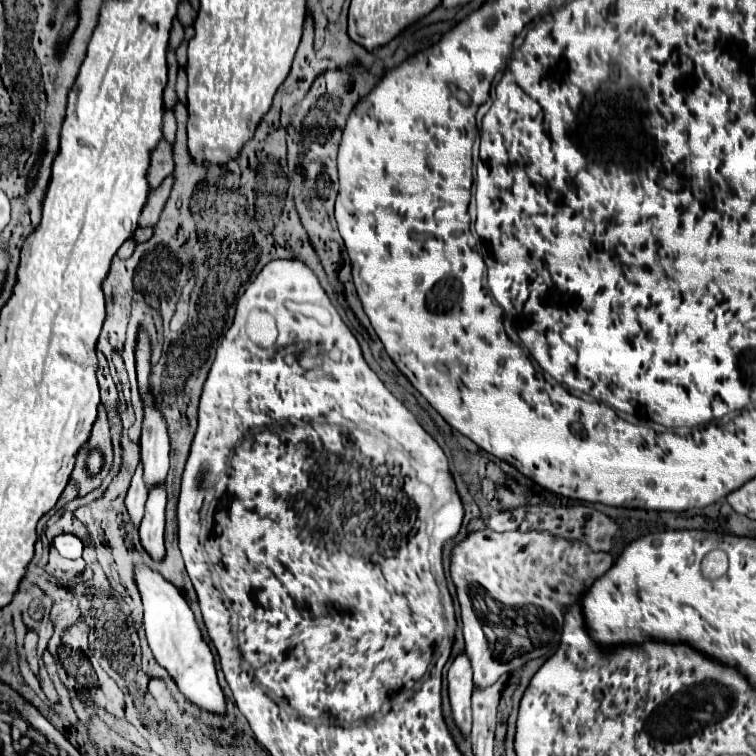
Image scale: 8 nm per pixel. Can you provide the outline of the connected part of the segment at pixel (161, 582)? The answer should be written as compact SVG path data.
M135 566L135 582L145 606L147 642L157 664L171 674L179 692L191 704L195 704L199 710L205 710L209 714L223 716L227 712L227 702L217 682L215 660L209 644L203 642L201 638L201 630L195 622L189 604L173 584L169 584L159 572L149 570L147 566Z

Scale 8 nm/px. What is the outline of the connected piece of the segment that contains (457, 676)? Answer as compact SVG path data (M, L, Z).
M459 654L447 674L447 686L449 686L449 704L451 704L451 716L461 734L467 738L471 730L471 664L467 654Z

